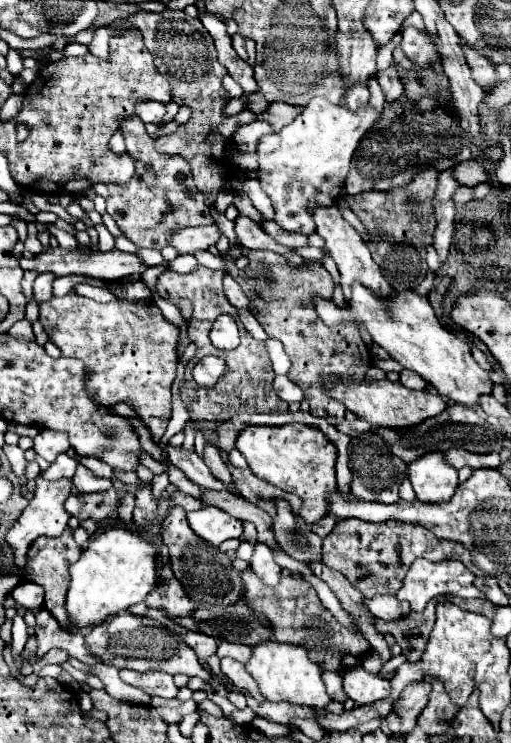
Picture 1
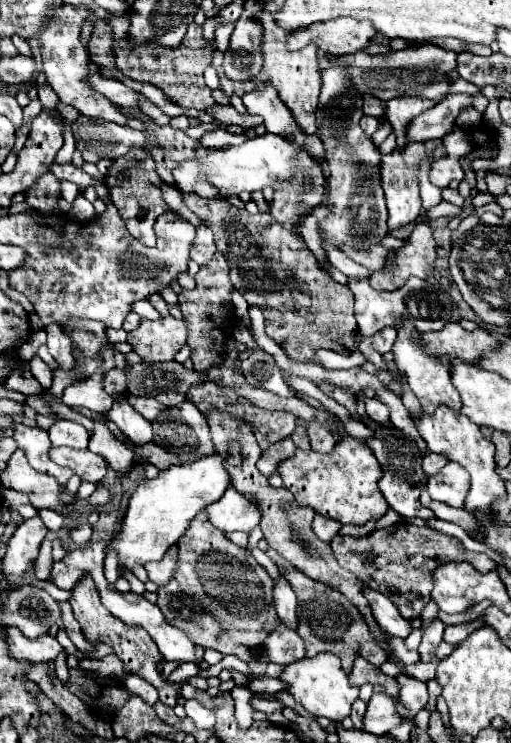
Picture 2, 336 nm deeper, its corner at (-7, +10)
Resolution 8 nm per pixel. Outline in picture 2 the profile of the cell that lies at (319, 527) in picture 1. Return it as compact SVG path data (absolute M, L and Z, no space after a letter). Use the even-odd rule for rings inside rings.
M315 515L313 519L313 533L321 539L321 541L331 541L341 529L341 523L327 519L325 515Z

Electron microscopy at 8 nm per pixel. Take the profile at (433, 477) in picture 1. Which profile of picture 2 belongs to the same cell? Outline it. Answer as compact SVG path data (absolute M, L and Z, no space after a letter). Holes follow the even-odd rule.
M451 461L441 469L441 473L429 477L427 491L435 501L447 503L451 507L463 507L465 495L469 491L469 473Z

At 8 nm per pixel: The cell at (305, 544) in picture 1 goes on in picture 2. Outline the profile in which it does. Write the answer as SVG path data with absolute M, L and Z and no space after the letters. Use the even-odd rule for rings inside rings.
M365 589L365 597L369 597L369 605L381 629L403 639L413 631L411 623L401 617L399 609L393 605L393 601L389 601L389 597L381 597L381 593L373 593L373 589Z

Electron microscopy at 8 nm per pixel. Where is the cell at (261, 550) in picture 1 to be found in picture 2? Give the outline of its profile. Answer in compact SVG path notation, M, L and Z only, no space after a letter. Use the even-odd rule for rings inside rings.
M285 577L275 581L275 589L273 589L273 603L277 607L277 615L279 619L291 627L297 629L297 599L295 593L289 585L289 581Z

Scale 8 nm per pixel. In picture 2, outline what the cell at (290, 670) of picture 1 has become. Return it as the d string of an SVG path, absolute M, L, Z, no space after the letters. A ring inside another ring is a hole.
M319 653L313 659L305 657L297 661L297 665L287 665L283 667L281 679L289 683L287 691L313 717L327 717L331 721L343 721L345 717L349 717L351 705L359 697L359 689L347 683L347 675L341 669L341 661L333 653Z

